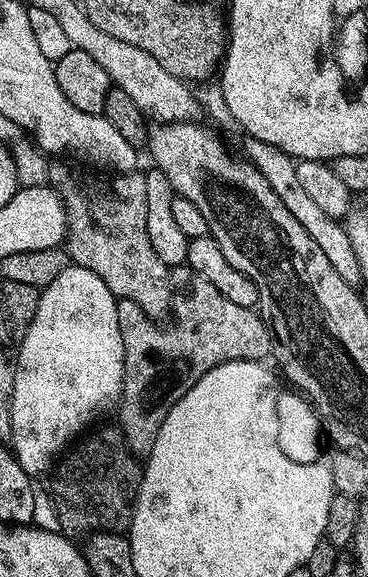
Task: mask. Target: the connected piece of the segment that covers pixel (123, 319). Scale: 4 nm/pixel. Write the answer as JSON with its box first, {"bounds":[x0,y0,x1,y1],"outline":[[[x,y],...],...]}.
{"bounds":[116,266,272,458],"outline":[[[182,266],[173,273],[172,284],[176,291],[172,296],[172,317],[174,316],[174,325],[171,328],[161,328],[161,323],[155,322],[151,317],[144,314],[144,310],[140,310],[140,306],[136,306],[136,302],[131,300],[118,300],[118,321],[120,322],[120,338],[124,342],[124,375],[122,376],[122,398],[116,405],[116,413],[118,412],[118,424],[122,427],[121,439],[127,448],[134,453],[135,456],[142,458],[150,451],[154,440],[158,436],[160,426],[164,422],[164,418],[168,418],[168,414],[172,410],[172,406],[176,406],[176,402],[180,402],[180,398],[184,398],[184,394],[188,394],[188,390],[192,390],[192,386],[196,386],[196,382],[200,378],[204,378],[204,374],[208,374],[216,366],[227,364],[233,360],[252,360],[255,362],[265,361],[272,352],[272,333],[266,326],[265,320],[255,309],[245,308],[244,306],[236,306],[236,302],[228,302],[228,298],[224,298],[224,294],[220,294],[220,290],[216,290],[216,286],[212,286],[212,282],[208,282],[204,278],[200,278],[200,274],[191,272],[189,267]]]}

